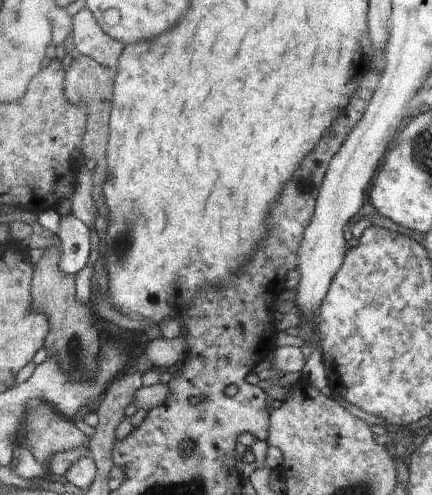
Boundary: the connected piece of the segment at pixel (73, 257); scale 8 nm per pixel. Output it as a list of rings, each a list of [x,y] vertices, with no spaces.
[[[74,215],[60,217],[58,237],[60,238],[59,269],[64,275],[74,275],[82,270],[90,254],[89,228]]]

